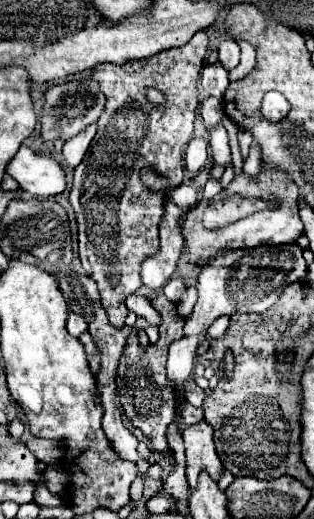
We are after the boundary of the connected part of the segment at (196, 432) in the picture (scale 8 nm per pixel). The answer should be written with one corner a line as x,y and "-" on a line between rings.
202,420
194,426
188,426
182,432
184,444
186,444
186,476
190,488
198,484
200,470
206,470
214,480
222,474
222,462
214,448
212,428

